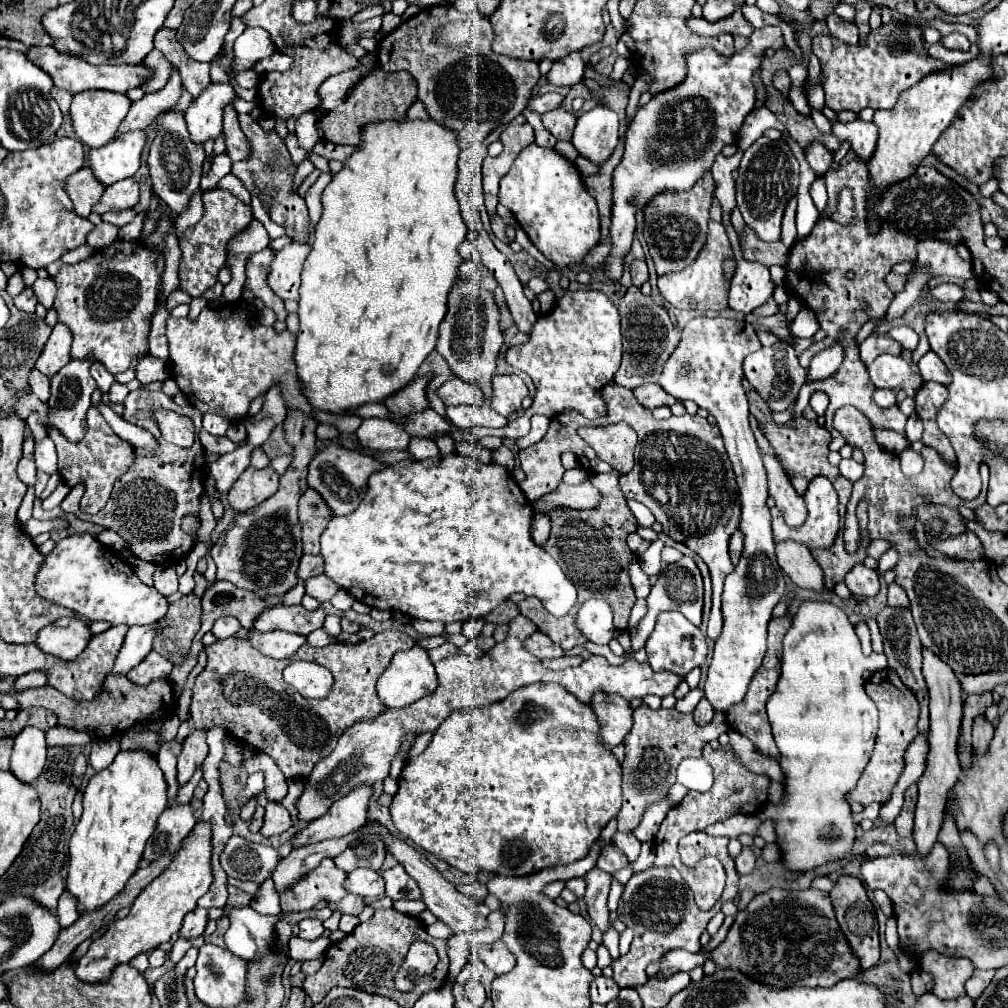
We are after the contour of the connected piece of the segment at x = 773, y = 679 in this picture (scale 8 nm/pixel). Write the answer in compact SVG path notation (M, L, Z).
M785 615L783 619L771 619L769 623L769 639L767 639L767 653L765 653L765 659L763 659L763 665L757 669L755 673L755 679L751 681L749 685L749 691L745 695L745 699L737 705L733 705L725 717L727 717L727 723L731 729L737 729L741 735L745 735L747 739L751 739L751 743L757 747L757 751L763 755L763 757L769 757L773 761L779 763L781 755L777 751L777 745L775 745L775 739L773 739L773 731L771 731L771 725L767 721L767 713L765 713L765 703L767 699L773 695L775 687L777 687L777 679L781 675L781 639L783 635L787 633L791 625L791 619Z

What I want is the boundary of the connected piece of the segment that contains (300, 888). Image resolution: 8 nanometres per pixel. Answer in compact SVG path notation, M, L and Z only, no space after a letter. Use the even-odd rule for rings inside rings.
M323 859L317 869L313 869L303 881L293 885L293 889L281 895L281 909L287 911L305 911L317 905L319 901L341 901L349 895L343 887L347 873L335 867L333 859Z

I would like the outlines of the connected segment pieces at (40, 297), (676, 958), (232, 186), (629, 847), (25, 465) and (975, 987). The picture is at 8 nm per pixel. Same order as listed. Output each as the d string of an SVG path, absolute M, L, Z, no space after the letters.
M51 277L37 279L33 283L33 291L37 295L37 301L43 303L47 309L53 305L53 299L55 299L55 281Z
M673 949L667 953L667 959L663 963L663 969L667 967L675 967L679 971L691 971L693 967L697 965L703 965L707 957L705 955L699 955L699 953L689 953L689 951L683 951L683 949Z
M233 173L225 175L225 177L219 181L219 189L225 189L225 191L233 193L235 197L239 197L239 201L243 201L243 203L247 203L247 205L251 203L251 193L243 187L241 179L239 179L239 177L235 177Z
M615 831L613 833L613 837L611 837L611 845L615 845L615 847L619 847L627 857L629 857L629 861L635 861L637 857L639 857L639 849L641 849L641 841L635 837L635 835L631 835L631 833L625 833L625 831Z
M33 435L23 443L23 457L19 461L17 467L17 475L23 483L27 483L27 487L35 485L35 459L33 459L33 447L35 447L35 439Z
M975 969L975 973L971 975L971 979L969 979L967 985L965 985L967 995L969 995L971 999L977 999L977 997L983 993L983 989L987 987L987 983L991 983L993 975L995 975L995 971L981 971L981 969Z

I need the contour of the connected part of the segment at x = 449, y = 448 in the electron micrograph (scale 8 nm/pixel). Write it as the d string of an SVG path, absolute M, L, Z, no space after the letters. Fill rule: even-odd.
M433 435L433 441L437 443L439 451L441 451L441 453L445 453L445 455L455 451L455 441L453 441L453 437L451 437L451 435Z

